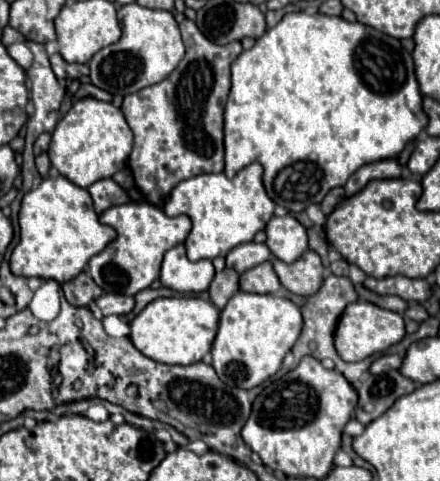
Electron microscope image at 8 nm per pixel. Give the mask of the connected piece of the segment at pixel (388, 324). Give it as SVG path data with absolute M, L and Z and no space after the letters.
M354 301L344 309L340 323L336 327L334 341L336 341L336 351L344 361L362 361L374 353L386 351L394 343L402 341L404 335L406 335L404 317L400 313L380 309L378 305L368 301Z

